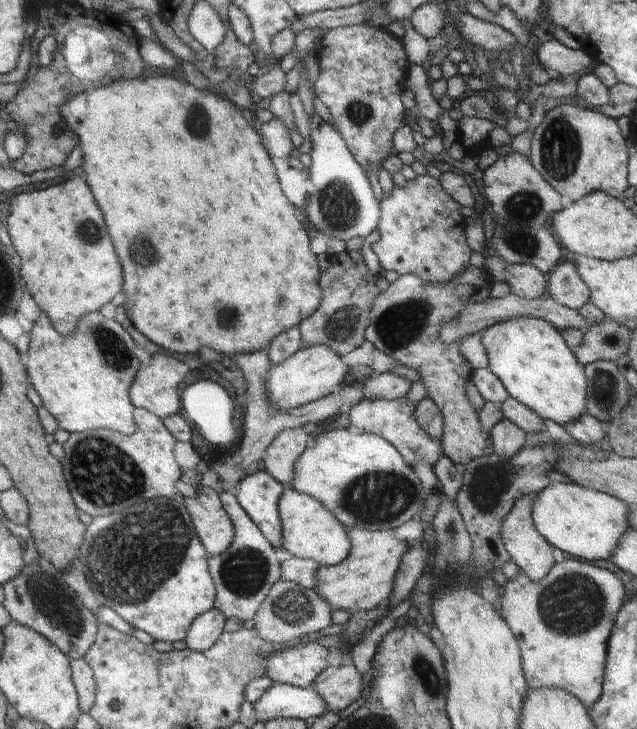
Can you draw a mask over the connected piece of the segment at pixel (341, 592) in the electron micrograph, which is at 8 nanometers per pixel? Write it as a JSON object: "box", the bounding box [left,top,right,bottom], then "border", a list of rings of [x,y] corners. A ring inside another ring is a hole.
{"box":[314,528,412,613],"border":[[[351,528],[348,530],[348,537],[352,542],[348,558],[337,565],[320,565],[316,571],[318,579],[314,590],[331,604],[332,610],[346,610],[349,613],[372,610],[380,602],[390,598],[392,582],[398,577],[402,558],[412,546],[396,538],[394,530],[369,531]]]}

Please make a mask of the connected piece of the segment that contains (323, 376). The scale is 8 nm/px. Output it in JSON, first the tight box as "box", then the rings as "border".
{"box":[265,344,348,411],"border":[[[325,344],[302,346],[283,363],[269,366],[265,389],[270,402],[277,409],[289,411],[334,394],[336,389],[344,384],[344,376],[348,369],[332,348],[329,349]]]}

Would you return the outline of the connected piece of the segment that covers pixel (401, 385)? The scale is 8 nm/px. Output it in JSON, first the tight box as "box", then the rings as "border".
{"box":[365,371,411,399],"border":[[[394,371],[374,373],[365,384],[365,397],[373,399],[402,399],[410,390],[411,382]]]}

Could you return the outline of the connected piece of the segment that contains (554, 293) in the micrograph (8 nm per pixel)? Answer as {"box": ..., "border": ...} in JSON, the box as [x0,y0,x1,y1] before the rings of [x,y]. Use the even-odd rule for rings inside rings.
{"box":[547,259,589,309],"border":[[[566,259],[547,276],[547,293],[562,306],[579,309],[589,301],[588,285],[579,277],[574,261]]]}

